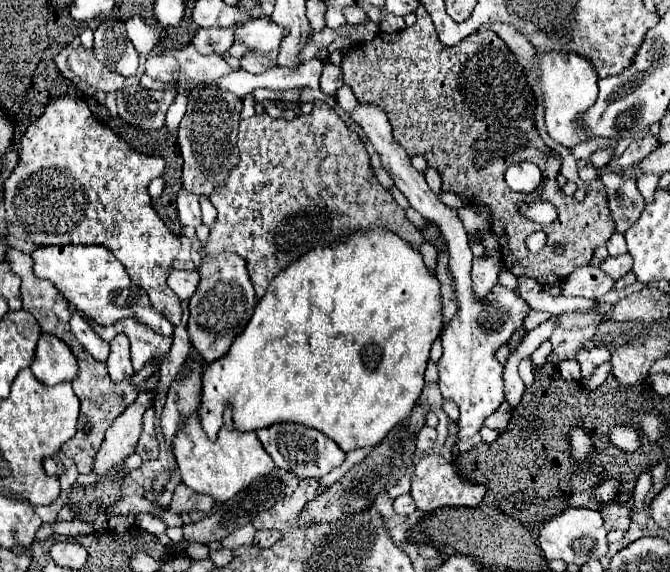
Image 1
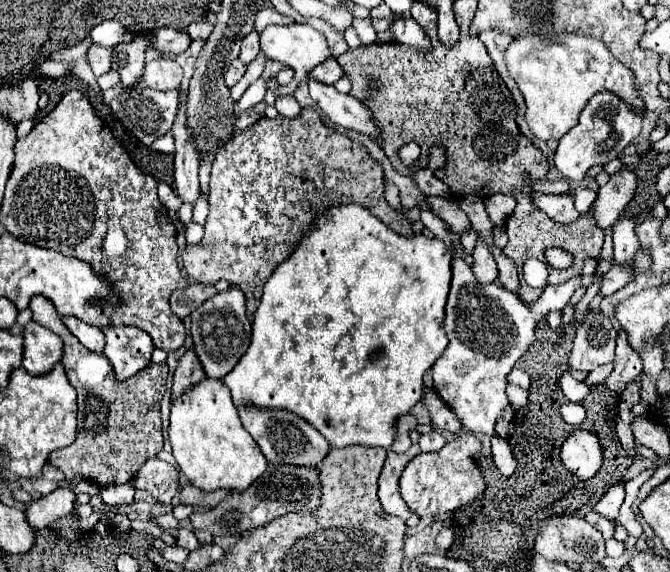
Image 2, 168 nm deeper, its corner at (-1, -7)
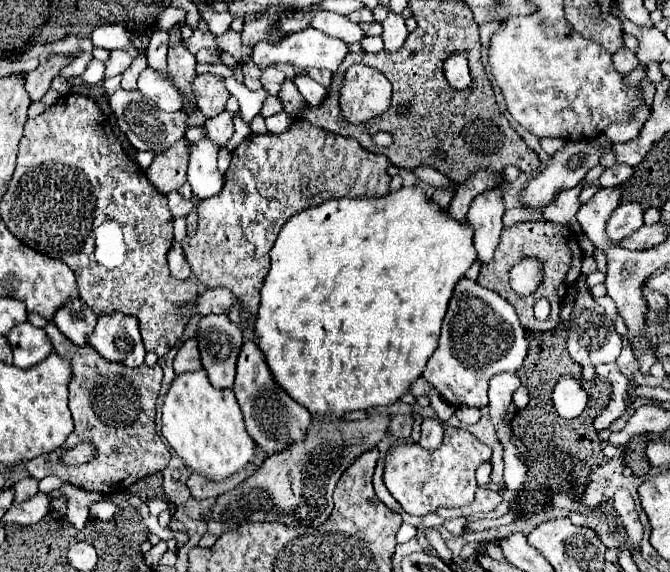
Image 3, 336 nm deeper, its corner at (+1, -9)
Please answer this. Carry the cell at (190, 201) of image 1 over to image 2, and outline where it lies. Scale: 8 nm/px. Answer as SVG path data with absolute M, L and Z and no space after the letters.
M181 94L181 108L177 112L177 120L173 126L173 136L175 136L175 188L179 198L185 204L195 206L197 198L199 198L199 156L197 156L197 148L195 142L191 140L185 120L187 120L187 112L185 112L185 102L187 96Z

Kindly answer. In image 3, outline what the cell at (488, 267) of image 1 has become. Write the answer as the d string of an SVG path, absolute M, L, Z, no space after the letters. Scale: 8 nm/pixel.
M497 188L481 192L471 202L467 220L475 226L473 242L479 254L479 262L491 260L499 242L499 234L503 230L503 214L505 214L505 202Z

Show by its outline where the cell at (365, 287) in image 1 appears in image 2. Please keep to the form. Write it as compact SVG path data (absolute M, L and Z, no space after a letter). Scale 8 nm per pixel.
M359 204L349 206L337 206L331 212L325 212L323 218L315 222L315 228L305 234L301 240L301 246L291 254L289 260L281 262L281 266L271 274L271 278L265 282L261 304L255 312L253 320L253 334L251 344L237 362L237 366L221 378L223 384L229 386L233 402L237 408L255 406L259 410L287 410L301 418L305 418L309 424L313 424L333 448L347 448L353 444L361 446L381 446L389 448L397 436L397 418L401 414L407 414L423 396L423 374L433 366L433 362L441 356L441 352L447 348L447 336L443 330L443 318L445 318L445 302L449 294L449 282L451 282L451 258L445 250L445 244L437 238L429 240L425 236L413 236L403 238L389 230L379 218L369 214Z

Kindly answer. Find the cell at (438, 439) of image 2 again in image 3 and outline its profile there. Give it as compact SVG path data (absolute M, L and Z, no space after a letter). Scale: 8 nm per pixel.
M423 418L419 444L427 450L435 450L443 441L443 424L439 418Z

